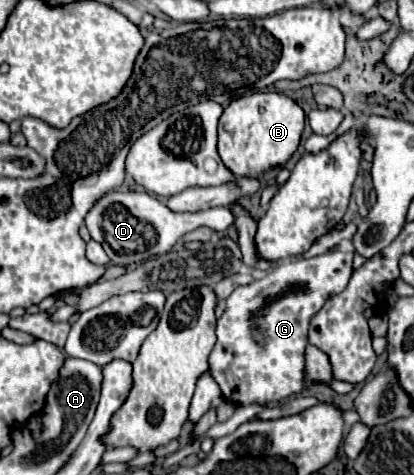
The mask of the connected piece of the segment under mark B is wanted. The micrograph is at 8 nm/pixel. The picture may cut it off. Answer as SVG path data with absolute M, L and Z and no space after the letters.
M252 93L234 99L218 125L218 153L222 163L238 177L260 177L268 169L284 165L300 143L304 111L282 93Z

